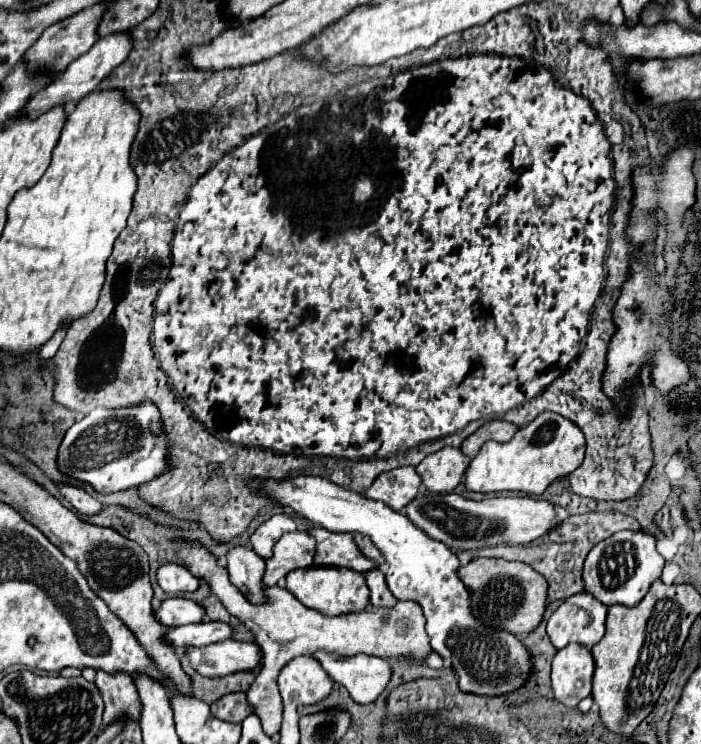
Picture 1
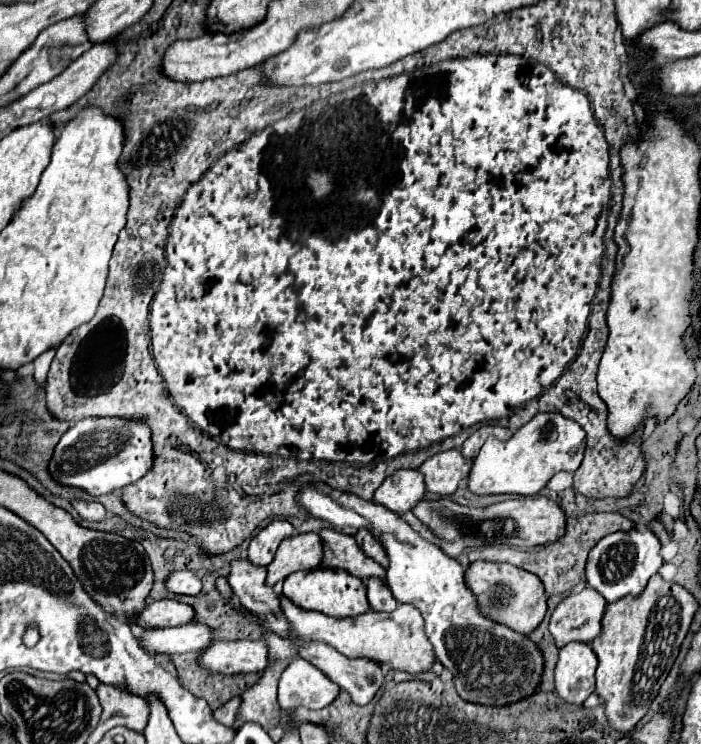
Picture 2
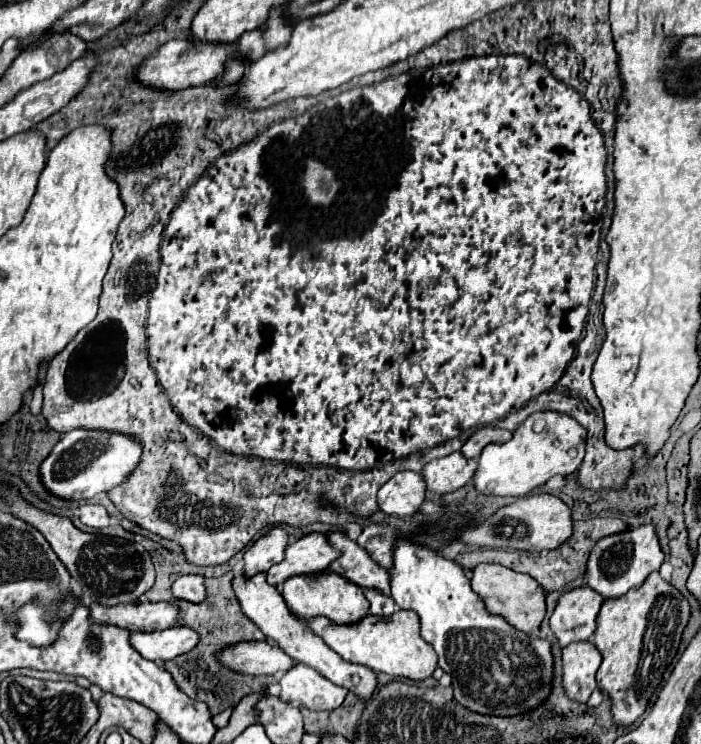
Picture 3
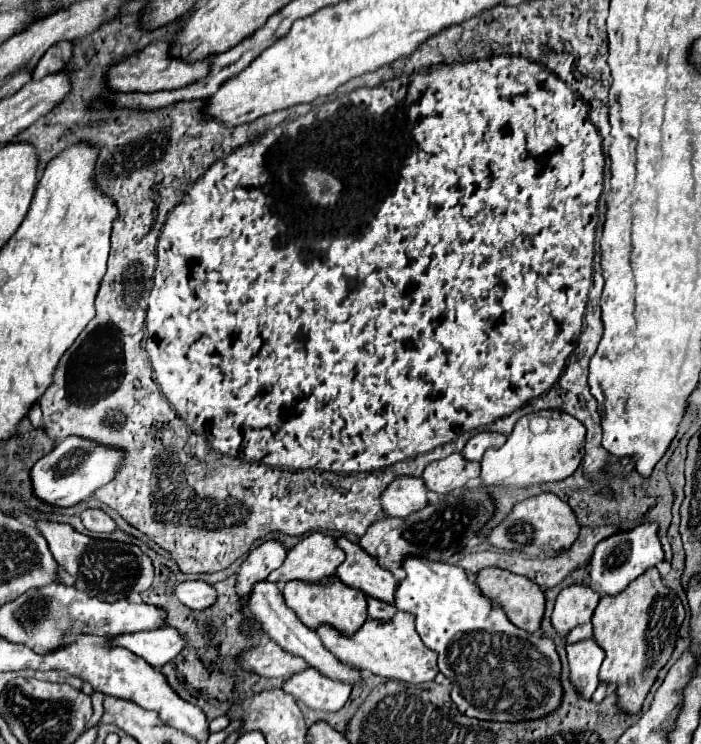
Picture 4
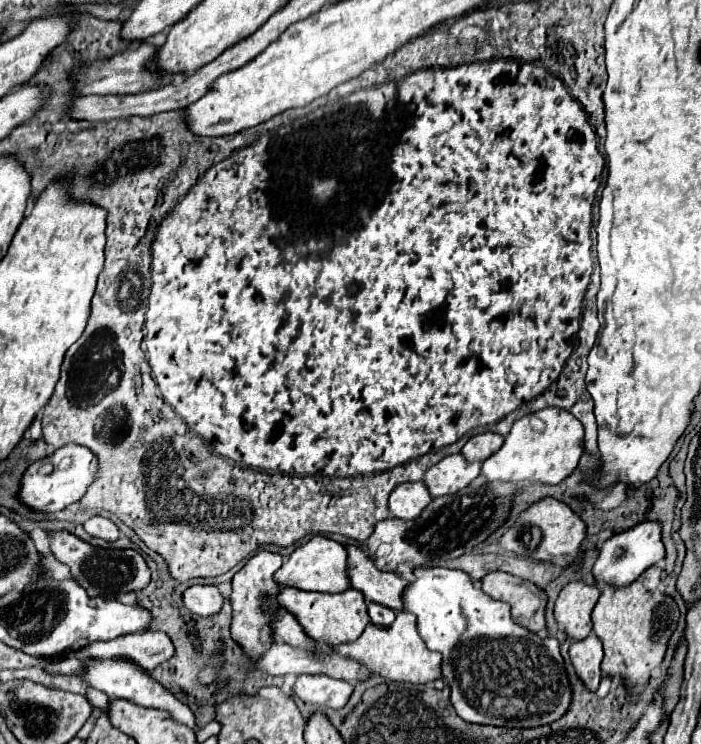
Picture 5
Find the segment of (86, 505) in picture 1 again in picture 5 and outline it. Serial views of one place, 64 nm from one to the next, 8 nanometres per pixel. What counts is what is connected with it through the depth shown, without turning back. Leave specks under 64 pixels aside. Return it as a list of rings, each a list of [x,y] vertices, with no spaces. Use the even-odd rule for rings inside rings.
[[[94,516],[90,518],[86,524],[84,524],[84,530],[94,536],[94,538],[102,538],[106,542],[114,542],[120,538],[120,532],[118,532],[118,526],[108,520],[108,518],[102,518],[102,516]]]

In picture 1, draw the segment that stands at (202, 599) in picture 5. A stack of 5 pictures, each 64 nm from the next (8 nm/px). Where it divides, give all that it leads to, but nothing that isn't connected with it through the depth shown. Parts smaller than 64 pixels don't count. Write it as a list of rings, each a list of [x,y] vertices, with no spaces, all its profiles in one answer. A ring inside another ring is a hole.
[[[166,564],[158,570],[158,584],[164,592],[176,594],[176,592],[194,592],[200,586],[200,580],[184,566],[178,564]]]

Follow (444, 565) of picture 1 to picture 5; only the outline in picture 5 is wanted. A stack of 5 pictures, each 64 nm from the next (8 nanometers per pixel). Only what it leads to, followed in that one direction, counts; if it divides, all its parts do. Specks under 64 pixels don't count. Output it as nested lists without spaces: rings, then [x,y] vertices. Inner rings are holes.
[[[418,568],[416,572],[416,580],[412,584],[408,584],[406,592],[404,592],[404,610],[416,614],[418,618],[418,632],[422,636],[422,640],[426,642],[428,650],[432,652],[440,652],[442,654],[442,674],[448,680],[448,686],[452,690],[450,694],[450,702],[456,710],[456,714],[470,724],[486,724],[486,726],[504,726],[504,728],[538,728],[544,724],[552,724],[556,720],[560,720],[572,704],[572,688],[568,682],[568,674],[564,668],[564,658],[560,654],[560,642],[556,638],[540,638],[538,634],[528,632],[524,626],[516,624],[510,616],[510,606],[506,602],[496,602],[492,600],[488,594],[484,594],[472,580],[468,574],[460,572],[460,570],[448,570],[448,568]]]

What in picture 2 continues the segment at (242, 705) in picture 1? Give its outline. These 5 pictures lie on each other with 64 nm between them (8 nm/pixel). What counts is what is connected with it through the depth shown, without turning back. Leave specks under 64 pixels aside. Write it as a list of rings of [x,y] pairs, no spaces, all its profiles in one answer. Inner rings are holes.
[[[234,698],[232,702],[224,704],[224,708],[218,708],[218,710],[214,712],[216,722],[220,722],[220,724],[224,724],[224,726],[232,726],[232,720],[234,720],[234,716],[236,716],[236,708],[238,708],[238,706],[240,706],[240,698]]]

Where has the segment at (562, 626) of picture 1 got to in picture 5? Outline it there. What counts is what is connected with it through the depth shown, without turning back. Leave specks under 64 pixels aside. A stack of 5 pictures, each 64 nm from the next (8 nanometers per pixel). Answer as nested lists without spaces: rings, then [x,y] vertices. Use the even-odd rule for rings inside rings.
[[[570,582],[562,588],[556,600],[554,616],[558,624],[564,626],[570,638],[582,640],[592,632],[590,614],[598,602],[598,596],[600,596],[600,590],[584,582]]]

